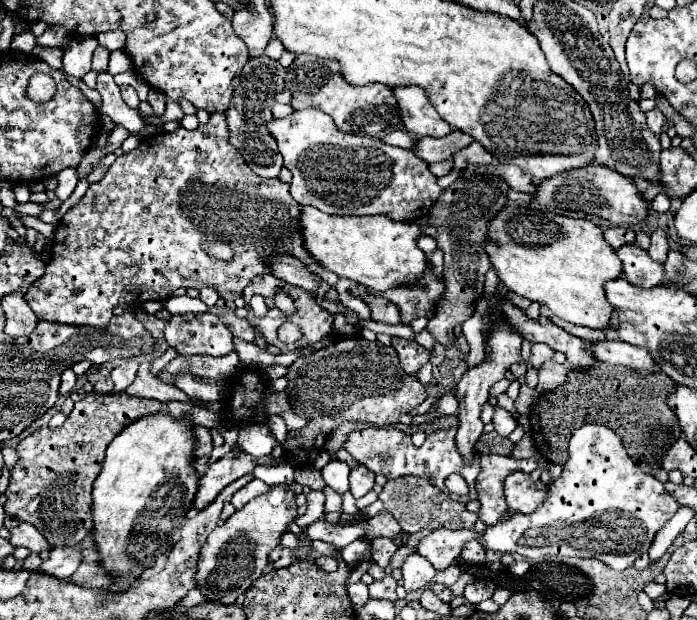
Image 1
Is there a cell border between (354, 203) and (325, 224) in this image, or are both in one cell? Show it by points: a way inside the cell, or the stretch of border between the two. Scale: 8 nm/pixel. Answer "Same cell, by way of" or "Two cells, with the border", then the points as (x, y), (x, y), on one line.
Two cells, with the border (301, 207), (313, 206), (331, 215), (359, 217), (382, 215), (396, 222), (415, 222)

